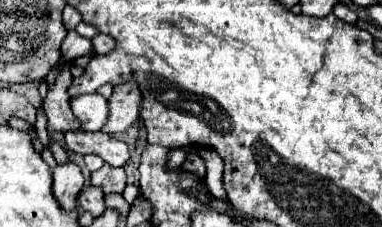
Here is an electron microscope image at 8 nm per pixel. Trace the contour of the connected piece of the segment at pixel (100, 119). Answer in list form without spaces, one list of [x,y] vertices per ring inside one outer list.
[[[83,94],[73,98],[71,110],[79,118],[83,130],[101,130],[109,116],[107,100],[101,94]]]

